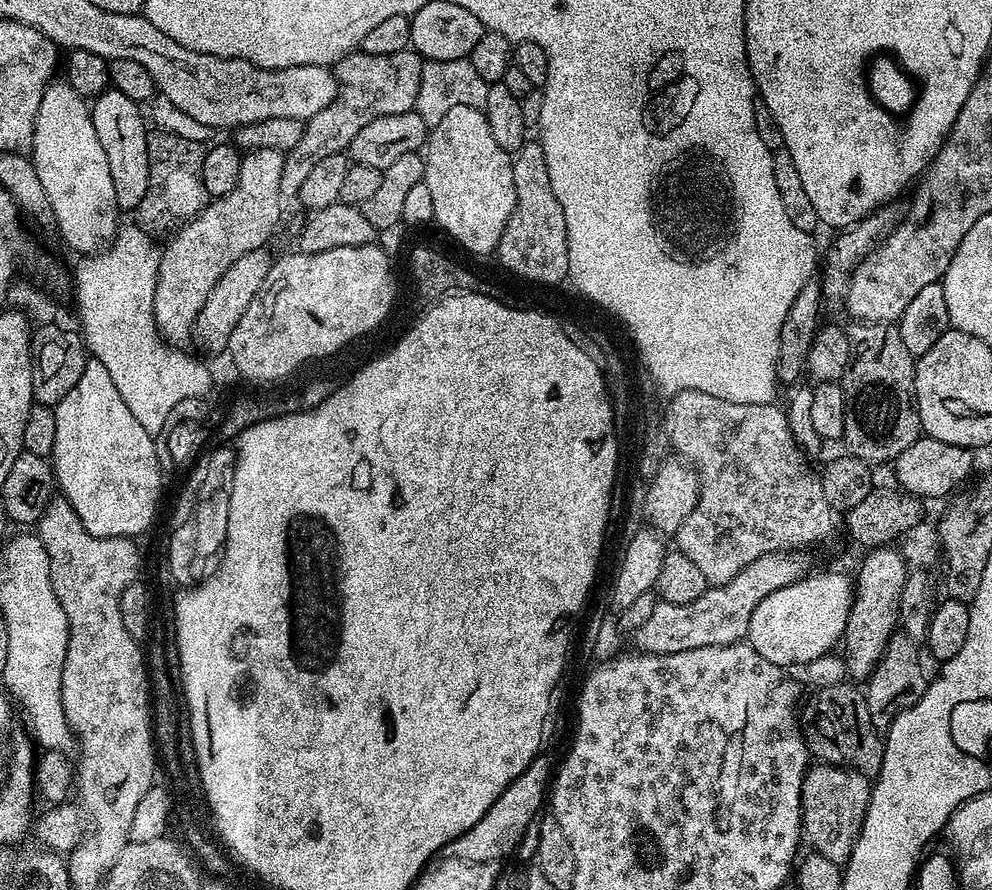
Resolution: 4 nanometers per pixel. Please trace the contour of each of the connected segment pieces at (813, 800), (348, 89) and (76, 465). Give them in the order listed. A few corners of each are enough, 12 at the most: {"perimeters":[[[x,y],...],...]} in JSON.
{"perimeters":[[[837,764],[804,773],[800,826],[811,851],[847,864],[869,777]],[[411,50],[336,61],[334,102],[285,155],[281,197],[374,118],[413,111]],[[106,366],[54,405],[50,463],[90,534],[140,538],[162,469]]]}

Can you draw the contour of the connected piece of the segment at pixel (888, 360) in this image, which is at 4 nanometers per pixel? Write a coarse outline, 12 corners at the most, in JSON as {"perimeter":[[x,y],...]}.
{"perimeter":[[852,322],[847,455],[920,439],[916,360],[895,323]]}

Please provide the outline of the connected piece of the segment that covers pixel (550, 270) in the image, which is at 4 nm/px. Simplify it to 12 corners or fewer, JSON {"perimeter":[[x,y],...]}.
{"perimeter":[[546,154],[512,161],[516,205],[504,261],[547,282],[568,271],[566,214]]}

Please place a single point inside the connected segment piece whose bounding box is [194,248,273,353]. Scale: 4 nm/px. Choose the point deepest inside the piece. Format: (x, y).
(224, 306)

